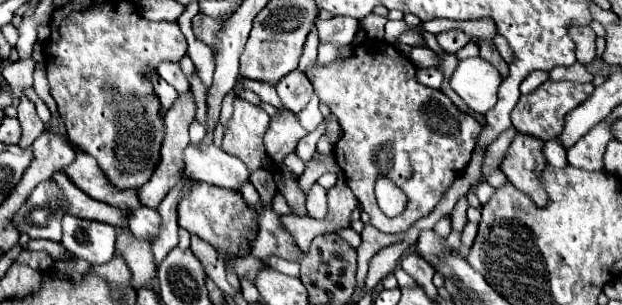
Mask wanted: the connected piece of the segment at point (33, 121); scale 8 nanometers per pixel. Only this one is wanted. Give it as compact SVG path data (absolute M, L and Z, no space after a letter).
M20 97L20 105L18 105L18 121L22 125L22 141L20 147L30 147L34 143L34 139L42 133L44 123L40 121L40 117L36 115L36 107L28 97Z

